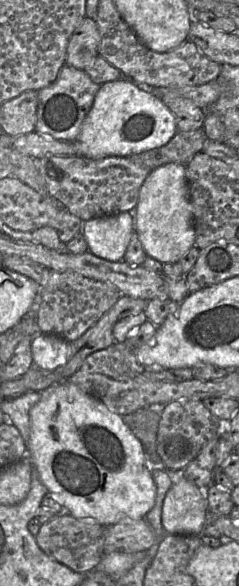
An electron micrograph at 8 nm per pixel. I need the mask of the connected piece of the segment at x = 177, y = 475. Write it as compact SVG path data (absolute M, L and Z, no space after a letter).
M181 470L172 472L173 484L164 498L161 523L166 534L197 535L207 521L207 499L204 489L200 489L194 483L183 476Z

